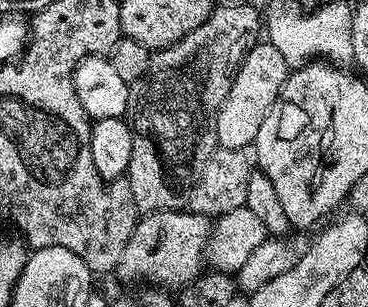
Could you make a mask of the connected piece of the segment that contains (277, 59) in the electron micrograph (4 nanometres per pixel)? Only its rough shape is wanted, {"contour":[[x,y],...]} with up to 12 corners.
{"contour":[[248,47],[216,117],[219,149],[247,151],[289,73],[282,49]]}

